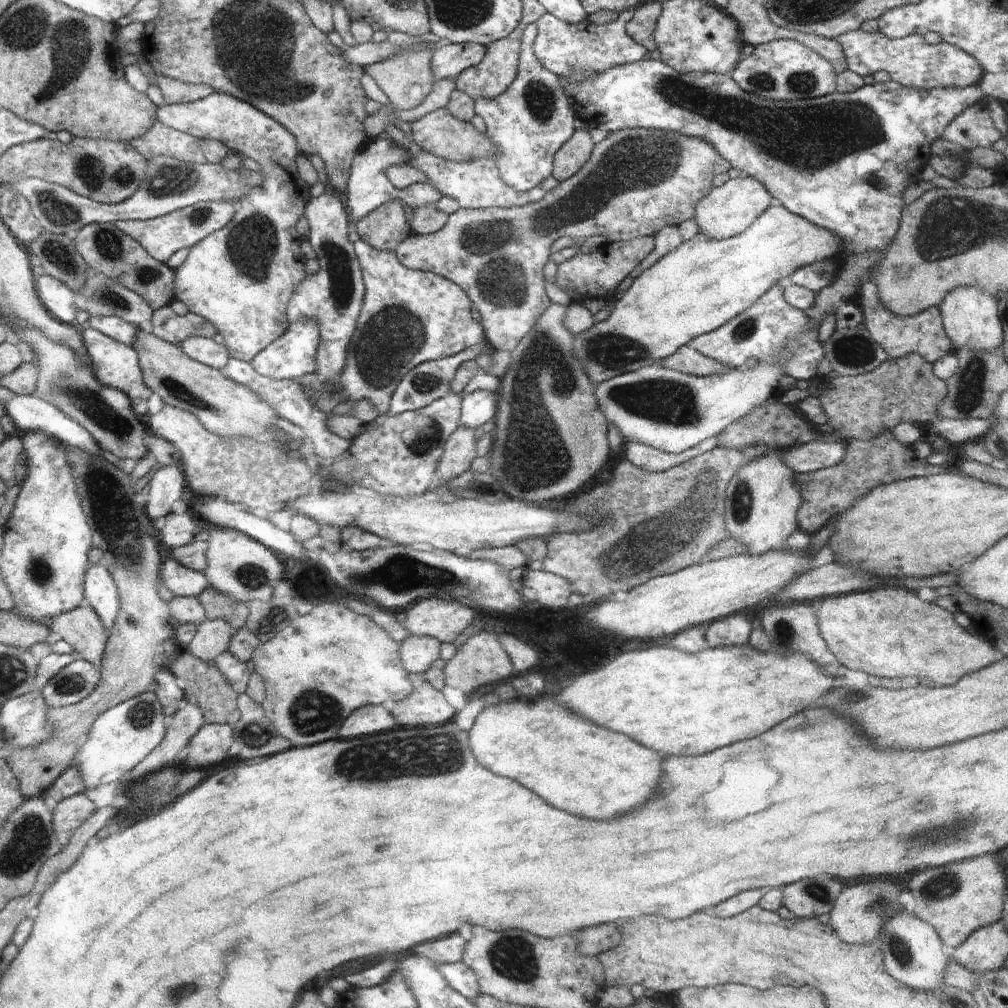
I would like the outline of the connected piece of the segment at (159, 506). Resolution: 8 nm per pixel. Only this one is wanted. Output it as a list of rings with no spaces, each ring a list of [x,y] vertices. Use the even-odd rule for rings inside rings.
[[[179,465],[163,466],[156,470],[148,482],[148,495],[144,498],[143,509],[149,518],[160,518],[162,514],[170,512],[172,504],[180,500],[184,492],[184,474]]]

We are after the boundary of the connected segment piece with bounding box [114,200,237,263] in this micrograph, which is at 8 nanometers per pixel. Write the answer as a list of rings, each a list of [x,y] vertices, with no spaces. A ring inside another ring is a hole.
[[[230,200],[201,201],[154,219],[118,220],[114,226],[144,246],[155,260],[167,263],[182,248],[195,247],[206,236],[226,227],[236,215],[237,205]]]

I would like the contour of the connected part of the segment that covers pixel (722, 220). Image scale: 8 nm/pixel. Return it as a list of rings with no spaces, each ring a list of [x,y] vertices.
[[[748,176],[729,179],[722,186],[714,187],[697,204],[694,220],[699,232],[711,239],[725,239],[740,234],[766,212],[770,204],[774,204],[773,196],[758,180]]]

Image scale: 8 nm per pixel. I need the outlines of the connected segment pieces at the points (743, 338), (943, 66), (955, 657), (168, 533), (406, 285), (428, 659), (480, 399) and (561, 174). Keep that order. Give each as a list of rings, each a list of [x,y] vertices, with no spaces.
[[[780,284],[765,292],[758,302],[732,317],[720,328],[693,338],[687,345],[719,362],[726,370],[744,366],[750,358],[756,358],[757,361],[772,360],[784,345],[790,345],[791,356],[785,361],[785,374],[797,380],[812,380],[816,376],[816,367],[825,356],[816,333],[811,332],[808,313],[794,308],[784,300]]]
[[[861,28],[844,32],[834,42],[840,44],[848,71],[860,76],[874,74],[876,71],[887,72],[889,78],[905,87],[917,89],[964,88],[977,85],[984,74],[982,64],[974,56],[944,41],[937,44],[922,42],[918,35],[902,39],[888,39],[878,32],[866,32]]]
[[[880,588],[870,592],[852,592],[844,596],[828,596],[817,604],[818,628],[822,638],[826,640],[830,652],[846,666],[854,670],[862,670],[874,676],[918,676],[932,678],[936,684],[953,685],[965,674],[987,667],[1002,657],[991,642],[986,641],[981,633],[976,636],[965,628],[960,628],[953,614],[942,610],[936,604],[922,602],[914,592],[904,588]]]
[[[184,512],[180,516],[178,514],[170,514],[166,518],[168,518],[168,522],[160,530],[162,540],[159,541],[170,549],[191,544],[192,539],[198,533],[192,514],[188,514],[188,512]]]
[[[365,241],[353,243],[364,284],[362,309],[356,320],[356,329],[346,348],[346,366],[338,376],[338,392],[332,390],[336,398],[351,402],[368,400],[377,414],[388,413],[393,390],[412,368],[430,360],[455,356],[470,348],[480,348],[482,340],[487,340],[480,322],[472,318],[470,298],[454,282],[432,274],[408,269],[390,250],[378,250]]]
[[[409,634],[400,646],[400,658],[406,672],[426,672],[430,664],[438,658],[440,641],[437,638],[424,635]]]
[[[492,392],[464,395],[460,404],[459,426],[479,431],[479,427],[496,415],[496,397]]]
[[[589,128],[575,129],[555,154],[551,175],[558,182],[574,176],[587,163],[594,145]]]

